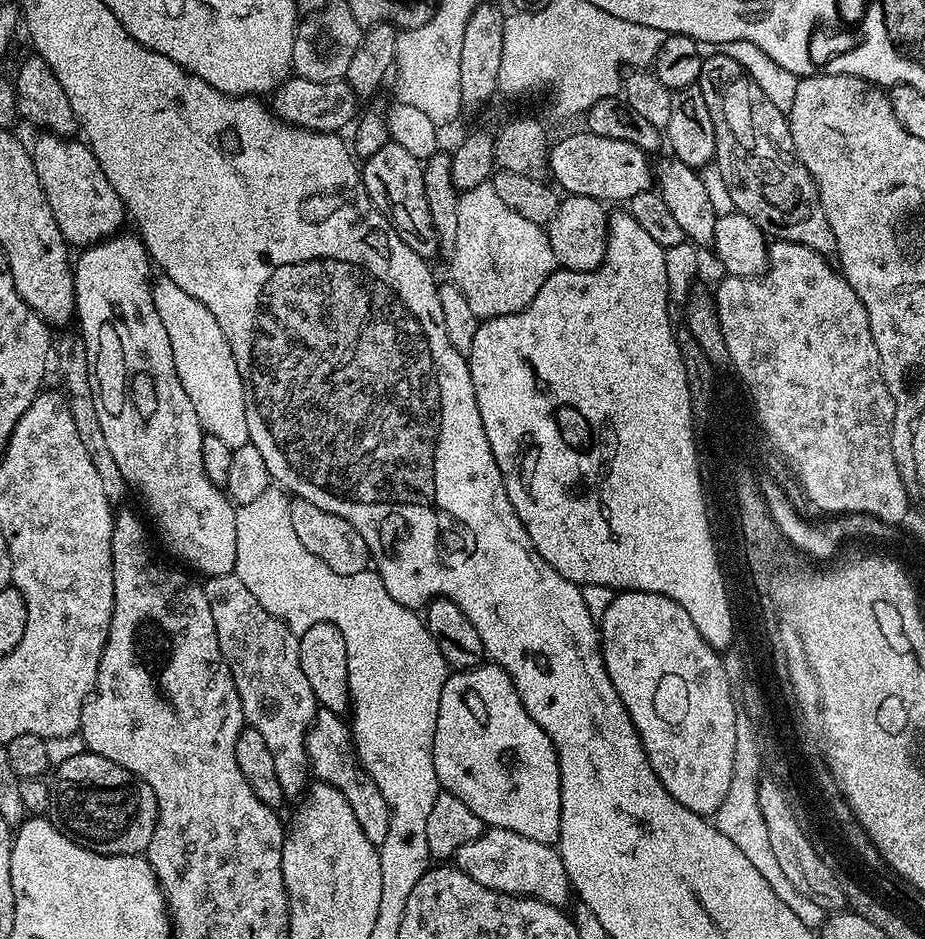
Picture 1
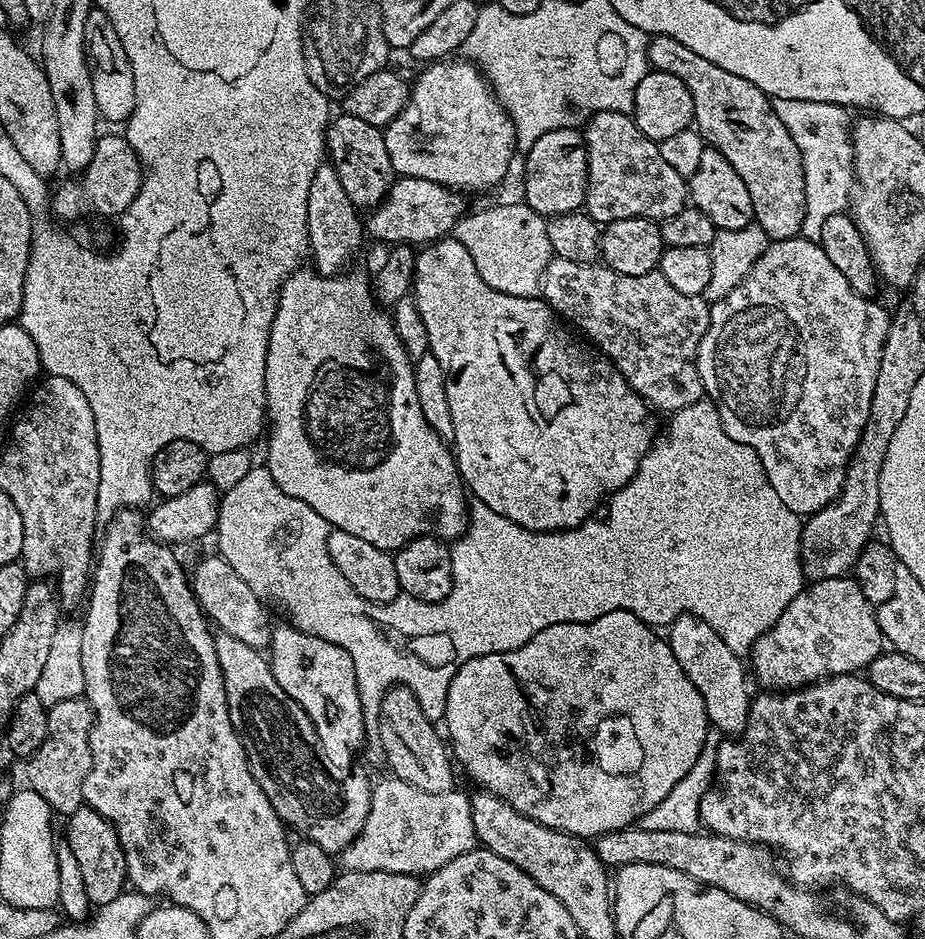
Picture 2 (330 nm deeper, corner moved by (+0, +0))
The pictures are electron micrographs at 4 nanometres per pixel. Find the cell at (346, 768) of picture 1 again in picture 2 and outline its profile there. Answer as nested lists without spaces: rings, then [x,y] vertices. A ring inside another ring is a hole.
[[[220,632],[216,636],[216,653],[218,666],[224,675],[230,720],[246,750],[254,778],[262,786],[266,798],[270,798],[274,810],[285,825],[296,823],[304,831],[301,833],[322,846],[322,850],[340,854],[358,838],[366,824],[367,815],[370,814],[373,781],[368,781],[364,772],[334,766],[334,762],[326,758],[326,750],[314,730],[314,722],[310,722],[306,710],[302,710],[302,706],[298,706],[298,702],[294,702],[294,698],[290,698],[282,686],[278,686],[272,665],[261,649],[246,646],[246,642],[238,642],[238,638],[230,638],[230,634]]]

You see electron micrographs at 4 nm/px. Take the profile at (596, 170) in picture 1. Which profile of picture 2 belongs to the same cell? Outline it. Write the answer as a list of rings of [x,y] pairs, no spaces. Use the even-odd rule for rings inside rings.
[[[400,176],[381,204],[366,216],[366,232],[369,237],[381,240],[385,246],[408,244],[427,246],[434,240],[447,237],[455,229],[457,220],[465,215],[463,195],[457,194],[445,184],[430,182],[426,178]]]

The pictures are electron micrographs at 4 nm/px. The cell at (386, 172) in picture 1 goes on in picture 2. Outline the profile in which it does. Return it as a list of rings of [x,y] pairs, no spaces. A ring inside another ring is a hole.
[[[347,114],[329,123],[326,133],[326,148],[330,153],[330,163],[338,174],[338,182],[342,182],[346,194],[350,194],[350,202],[357,209],[371,210],[381,204],[398,179],[394,152],[384,141],[385,133],[381,129],[370,126],[370,122],[362,122],[362,118],[354,118]]]

